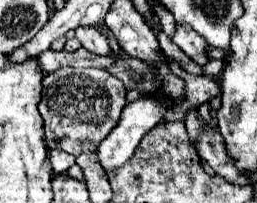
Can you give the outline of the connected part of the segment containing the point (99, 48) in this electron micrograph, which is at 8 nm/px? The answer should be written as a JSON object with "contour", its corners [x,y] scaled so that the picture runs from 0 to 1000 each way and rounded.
{"contour":[[[300,133],[292,182],[307,192],[315,232],[362,271],[424,271],[440,251],[416,182],[377,133]]]}

